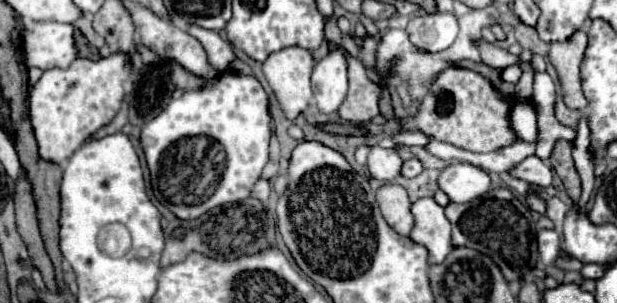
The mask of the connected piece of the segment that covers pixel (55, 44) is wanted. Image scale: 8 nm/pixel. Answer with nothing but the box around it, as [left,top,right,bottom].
[24,23,78,69]

